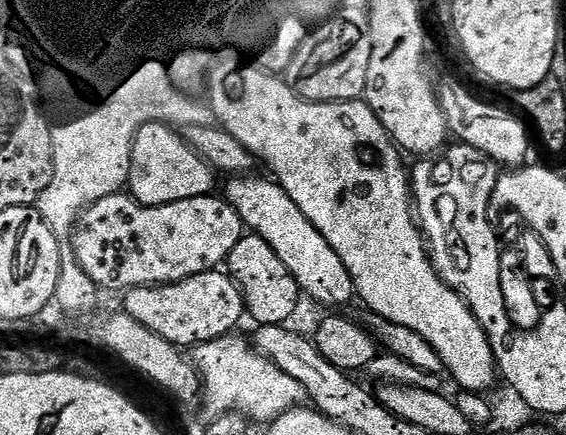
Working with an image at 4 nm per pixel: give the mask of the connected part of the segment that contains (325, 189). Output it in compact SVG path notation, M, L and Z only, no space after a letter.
M233 55L226 56L223 60L215 59L210 69L208 107L213 119L224 131L232 134L232 138L236 138L238 144L243 144L259 161L264 160L270 166L271 170L274 171L272 176L276 183L286 191L288 198L292 198L292 202L296 202L296 206L300 206L300 210L304 210L304 218L308 218L308 222L312 222L312 226L316 226L316 230L320 230L320 234L324 234L324 238L328 238L328 246L332 246L332 250L336 250L336 254L340 254L340 262L344 262L344 266L354 283L357 299L359 301L362 299L370 307L369 311L373 315L382 316L388 322L396 322L400 326L408 326L408 330L416 330L416 334L420 334L420 338L424 338L424 342L428 342L428 346L432 346L440 354L445 371L447 373L450 371L450 376L459 384L457 386L459 389L479 394L489 393L489 388L493 386L494 379L496 381L499 379L500 373L498 363L494 361L494 351L488 342L488 334L480 326L480 322L472 314L470 307L460 298L460 294L453 292L438 276L431 253L424 243L424 237L416 223L415 213L412 211L412 184L408 179L408 168L402 165L401 158L403 159L403 157L400 155L400 149L390 139L390 133L380 122L380 118L376 118L374 111L361 99L335 100L333 102L304 100L290 89L290 85L281 75L267 72L266 69L259 68L254 62L245 64L242 61L245 59L241 55Z

